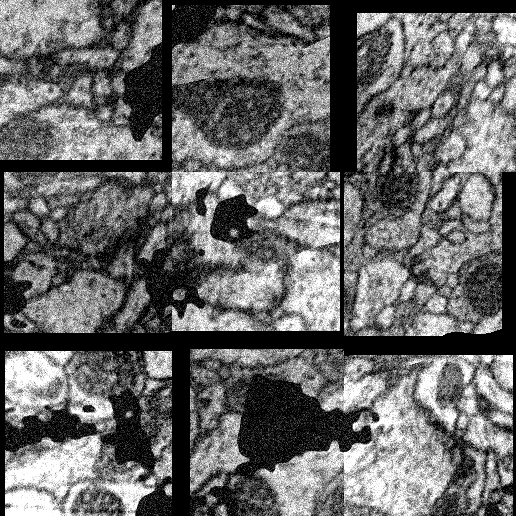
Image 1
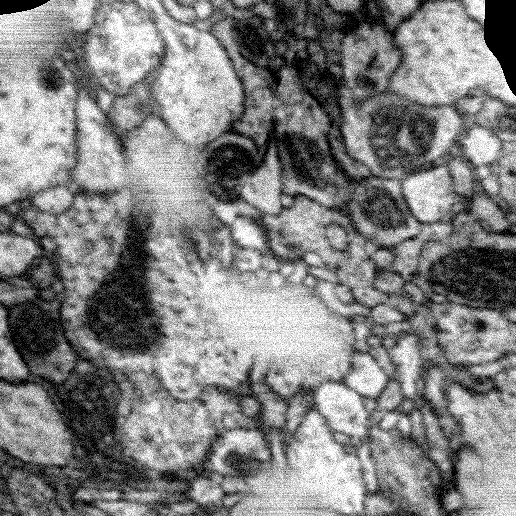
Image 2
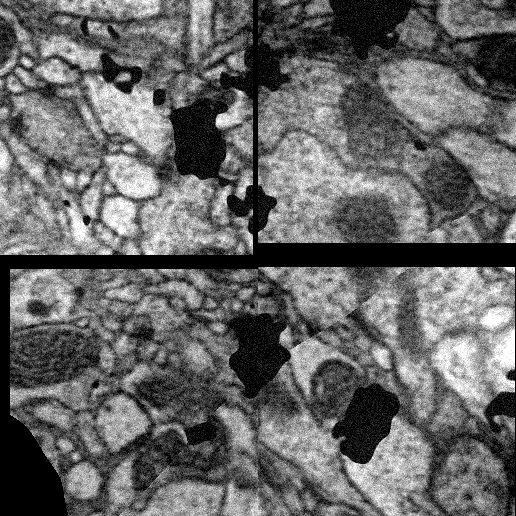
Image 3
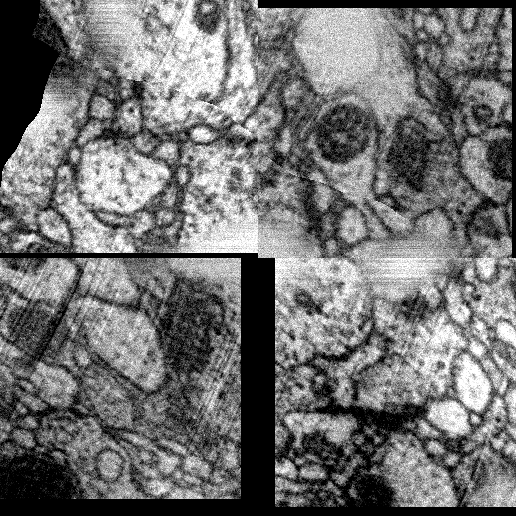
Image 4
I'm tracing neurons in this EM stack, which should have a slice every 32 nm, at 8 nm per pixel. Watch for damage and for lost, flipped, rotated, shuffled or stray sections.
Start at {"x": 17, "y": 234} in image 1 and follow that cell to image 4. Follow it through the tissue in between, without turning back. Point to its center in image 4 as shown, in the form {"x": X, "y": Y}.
{"x": 473, "y": 386}

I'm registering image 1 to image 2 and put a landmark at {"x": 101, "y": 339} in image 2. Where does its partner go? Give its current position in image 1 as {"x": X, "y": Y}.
{"x": 255, "y": 138}

